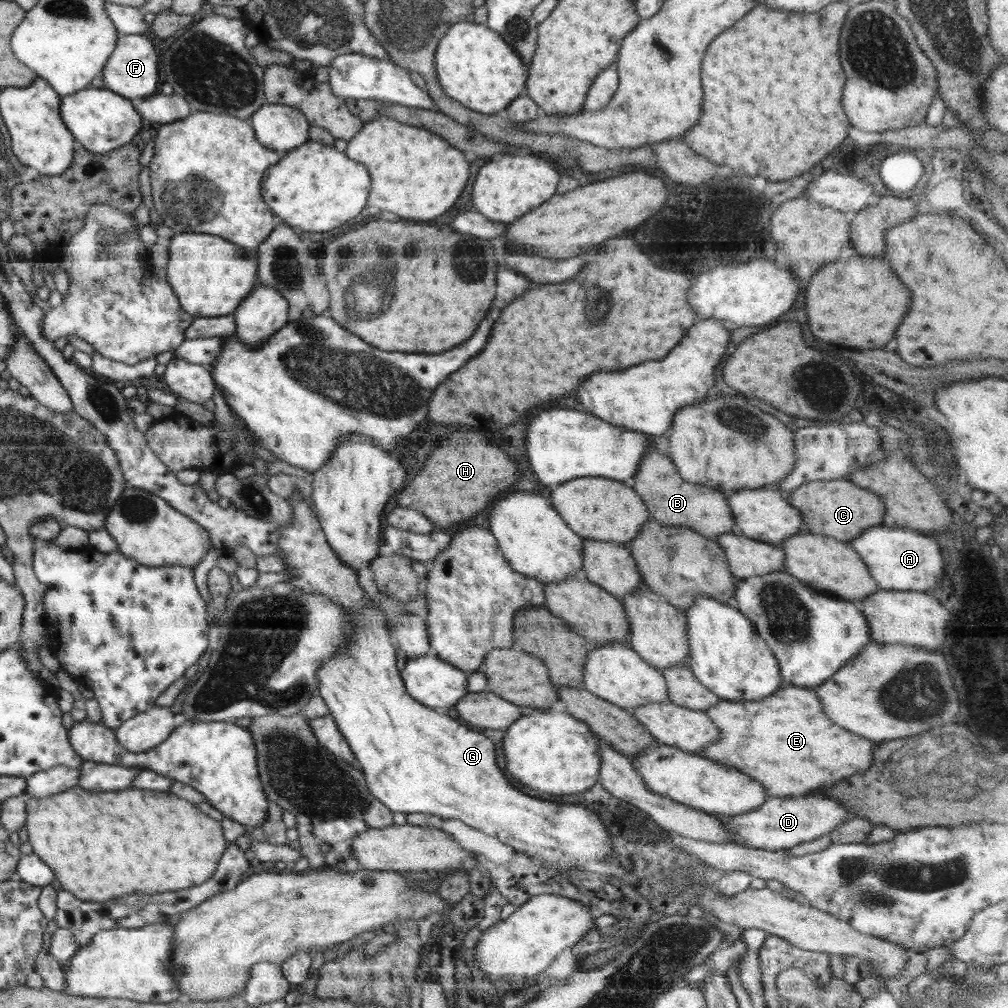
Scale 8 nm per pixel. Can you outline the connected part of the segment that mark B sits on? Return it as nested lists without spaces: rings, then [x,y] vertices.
[[[667,434],[653,435],[649,439],[651,450],[643,456],[637,473],[634,475],[634,482],[636,482],[634,490],[642,496],[644,504],[648,506],[650,516],[666,526],[689,527],[707,539],[716,540],[721,534],[735,532],[737,524],[729,508],[727,497],[714,488],[685,481],[679,475],[674,463],[664,455],[669,444]]]

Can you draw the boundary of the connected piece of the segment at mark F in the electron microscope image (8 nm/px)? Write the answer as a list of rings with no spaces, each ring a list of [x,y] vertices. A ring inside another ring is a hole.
[[[127,34],[119,37],[118,44],[111,54],[110,60],[104,66],[101,75],[106,88],[115,91],[124,98],[144,98],[156,94],[158,89],[157,57],[152,42],[141,34]]]

